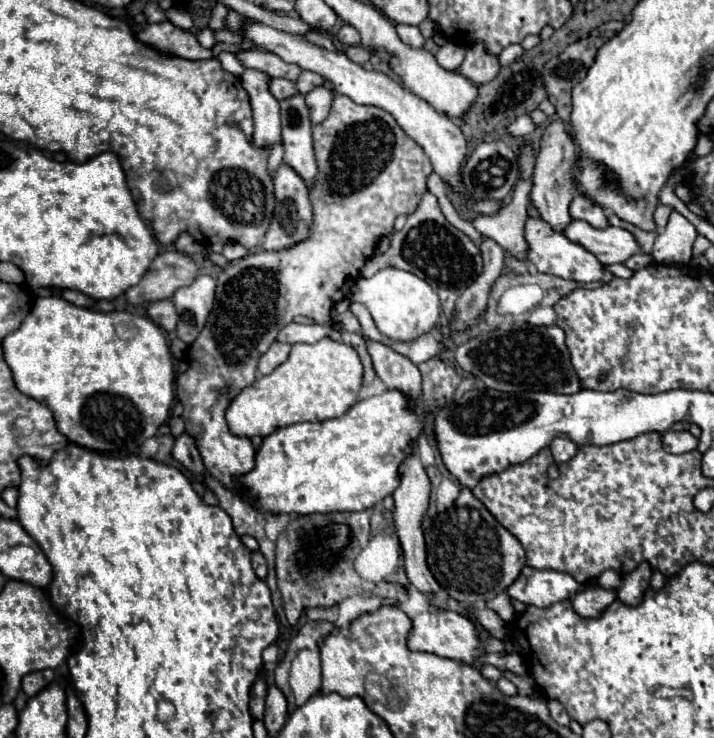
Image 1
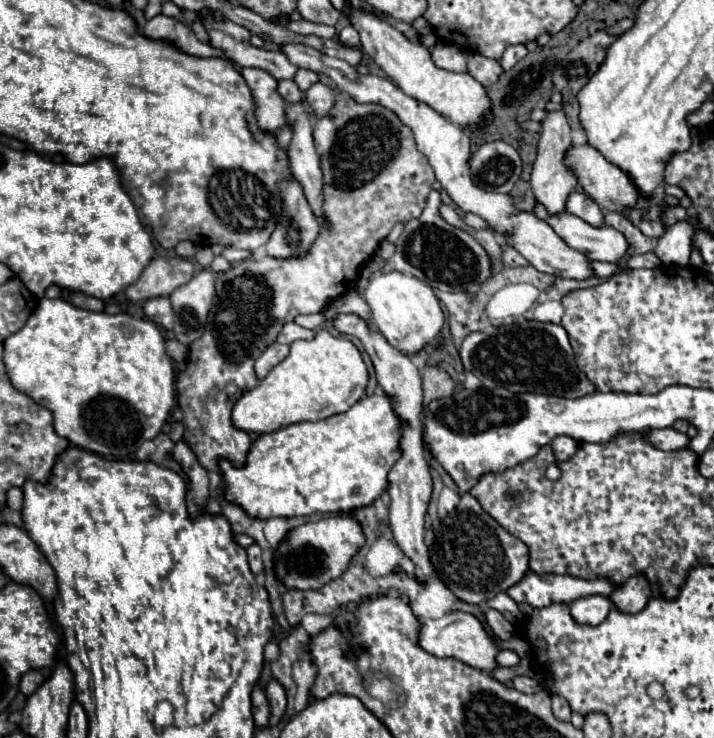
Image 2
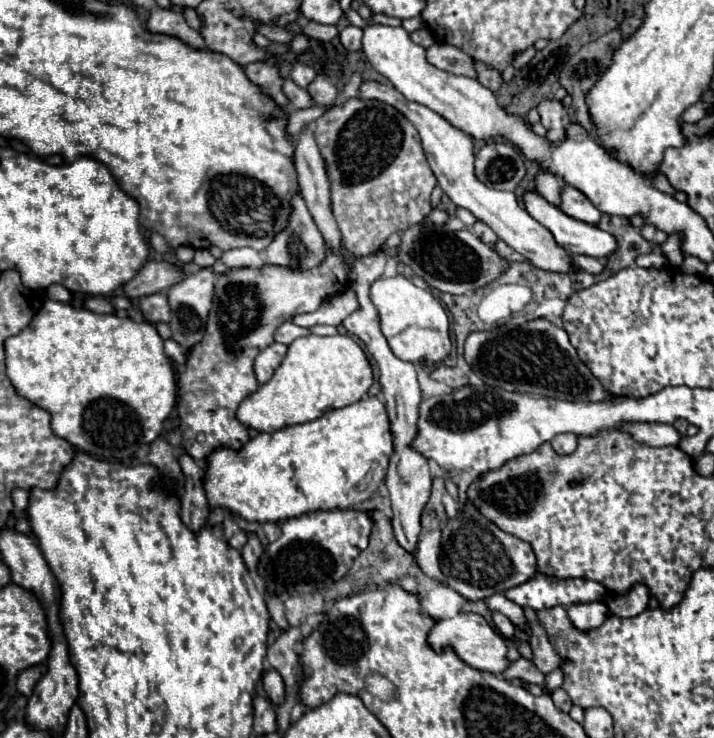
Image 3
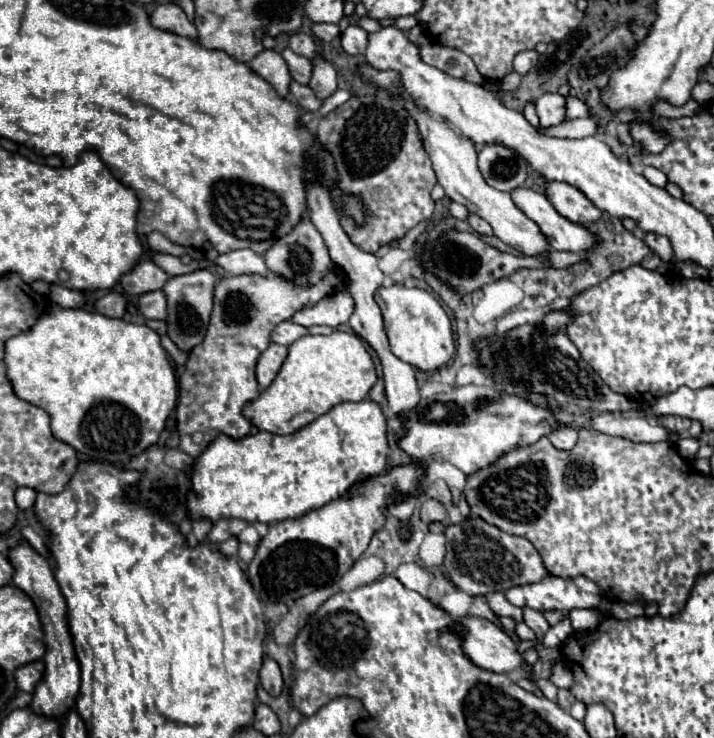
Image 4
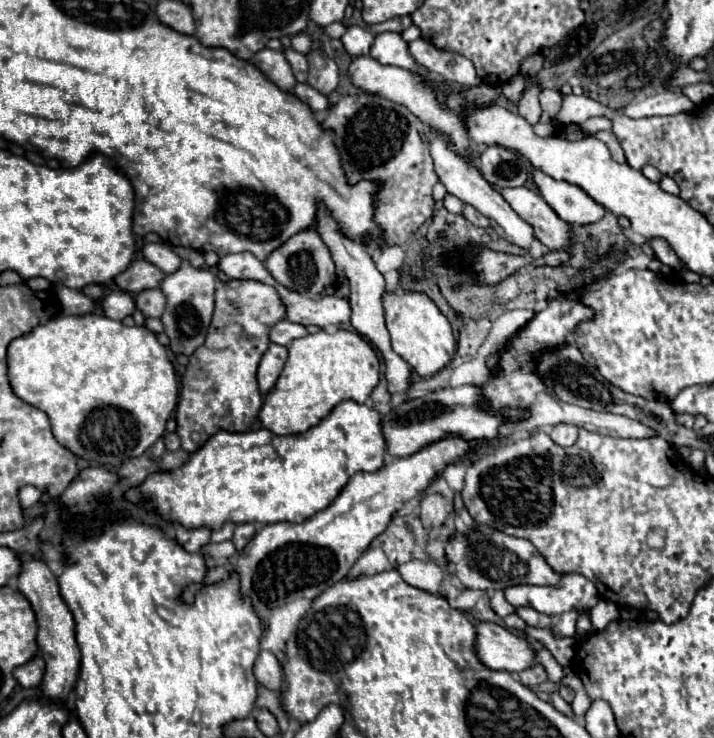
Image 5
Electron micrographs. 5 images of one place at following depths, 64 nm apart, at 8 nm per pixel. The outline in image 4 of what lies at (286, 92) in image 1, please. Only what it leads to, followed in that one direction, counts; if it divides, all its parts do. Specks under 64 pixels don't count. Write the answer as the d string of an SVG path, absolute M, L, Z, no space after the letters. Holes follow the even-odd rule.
M292 82L292 86L290 86L290 94L292 94L292 98L294 98L294 102L300 106L300 108L304 108L304 110L318 110L320 106L322 106L322 102L314 96L314 92L308 88L308 86L302 86L302 84L298 84L298 82Z

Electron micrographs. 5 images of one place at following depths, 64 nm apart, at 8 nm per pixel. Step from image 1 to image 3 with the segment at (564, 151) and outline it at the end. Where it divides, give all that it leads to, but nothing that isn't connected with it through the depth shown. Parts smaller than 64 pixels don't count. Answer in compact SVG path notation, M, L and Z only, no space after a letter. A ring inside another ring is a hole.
M544 100L538 106L538 112L542 116L542 126L548 130L546 140L552 144L560 144L566 140L566 128L570 124L570 116L562 102L558 100ZM540 170L536 174L536 194L540 194L544 200L548 200L552 206L560 206L560 194L566 186L566 182L548 170Z

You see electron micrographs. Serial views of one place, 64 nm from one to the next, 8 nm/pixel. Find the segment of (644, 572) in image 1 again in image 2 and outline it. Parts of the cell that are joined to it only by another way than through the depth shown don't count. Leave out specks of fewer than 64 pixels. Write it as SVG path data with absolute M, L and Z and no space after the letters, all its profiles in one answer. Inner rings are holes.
M636 574L628 578L628 582L620 584L610 594L610 600L614 602L614 606L628 614L640 612L646 606L648 598L650 598L650 582L648 578L644 578L644 574Z

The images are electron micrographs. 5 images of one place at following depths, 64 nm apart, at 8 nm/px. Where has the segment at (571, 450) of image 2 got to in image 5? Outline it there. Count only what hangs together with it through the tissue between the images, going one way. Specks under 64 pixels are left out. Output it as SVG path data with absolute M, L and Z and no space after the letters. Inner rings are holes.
M558 424L550 430L550 438L558 444L558 446L572 446L578 438L578 428L576 426L568 426L568 424Z

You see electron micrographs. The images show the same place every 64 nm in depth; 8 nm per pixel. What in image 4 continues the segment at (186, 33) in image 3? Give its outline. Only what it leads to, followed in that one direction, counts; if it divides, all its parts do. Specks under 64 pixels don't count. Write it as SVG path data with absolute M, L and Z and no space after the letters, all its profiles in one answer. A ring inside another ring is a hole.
M164 2L158 4L150 16L152 26L156 26L158 30L168 30L172 34L180 34L184 38L198 38L198 30L194 28L194 24L186 18L184 10L174 4L174 2Z

